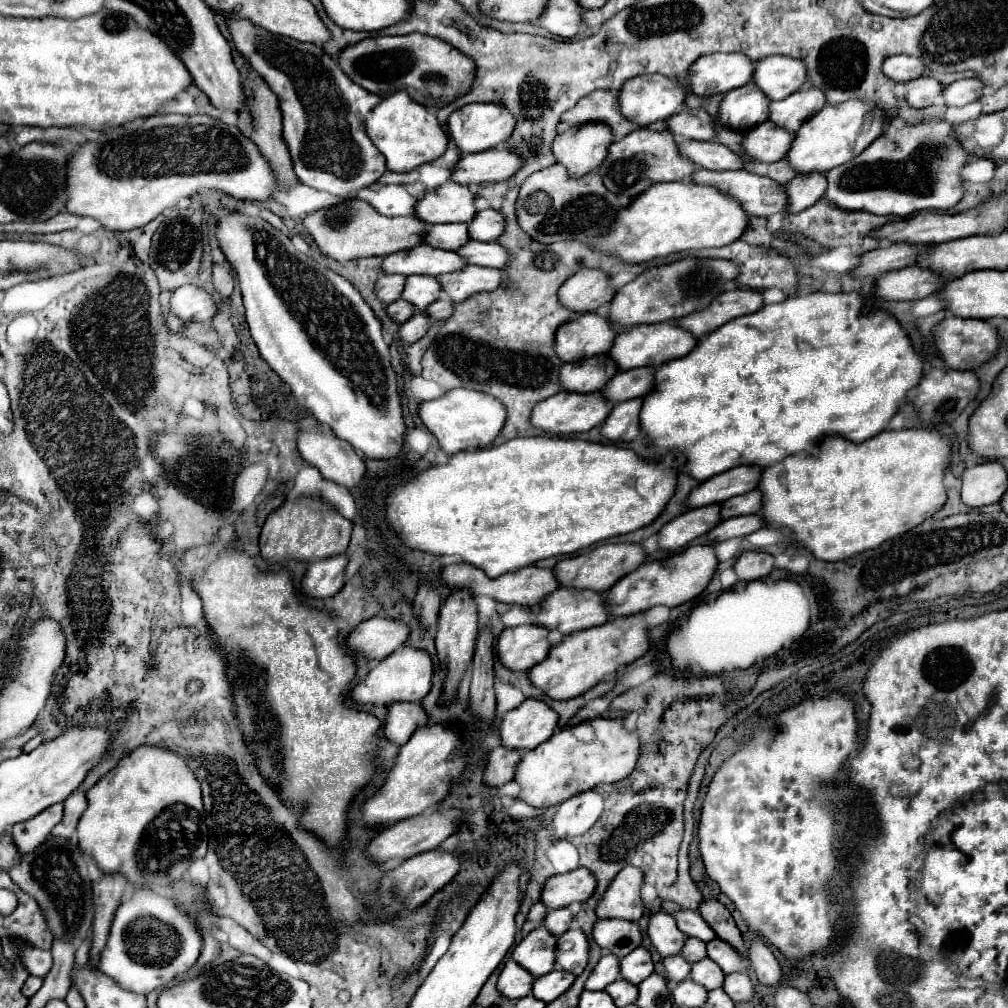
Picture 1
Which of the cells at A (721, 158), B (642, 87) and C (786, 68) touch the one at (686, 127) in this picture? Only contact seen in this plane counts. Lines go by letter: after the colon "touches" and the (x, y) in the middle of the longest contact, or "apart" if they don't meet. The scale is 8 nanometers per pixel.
A: touches (697, 140)
B: touches (675, 113)
C: apart

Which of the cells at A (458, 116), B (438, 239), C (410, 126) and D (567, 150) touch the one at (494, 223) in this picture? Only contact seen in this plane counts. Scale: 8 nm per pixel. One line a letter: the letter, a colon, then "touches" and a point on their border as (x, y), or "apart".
A: apart
B: touches (468, 232)
C: apart
D: apart

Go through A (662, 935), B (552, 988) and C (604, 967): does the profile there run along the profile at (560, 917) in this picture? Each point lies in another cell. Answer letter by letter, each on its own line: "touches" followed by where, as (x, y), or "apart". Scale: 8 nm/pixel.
A: apart
B: apart
C: apart

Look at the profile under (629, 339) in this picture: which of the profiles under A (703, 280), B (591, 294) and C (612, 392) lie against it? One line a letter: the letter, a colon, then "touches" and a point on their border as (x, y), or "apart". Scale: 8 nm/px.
A: touches (647, 323)
B: apart
C: touches (637, 367)

